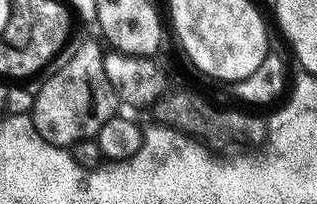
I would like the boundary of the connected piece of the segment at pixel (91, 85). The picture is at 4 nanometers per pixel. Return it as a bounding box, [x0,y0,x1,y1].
[32,40,120,149]

